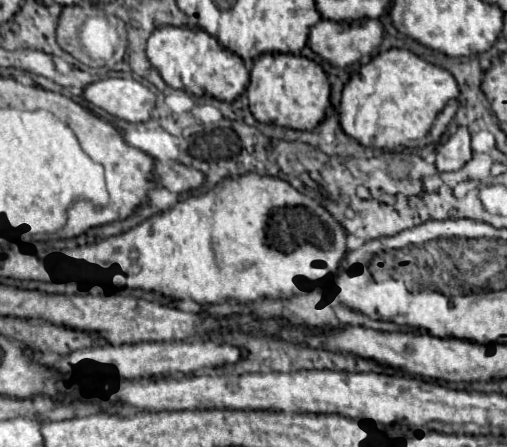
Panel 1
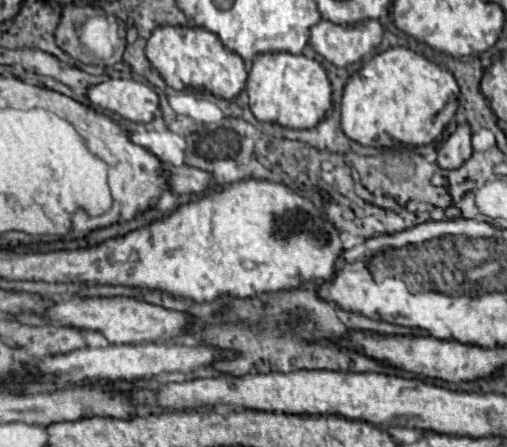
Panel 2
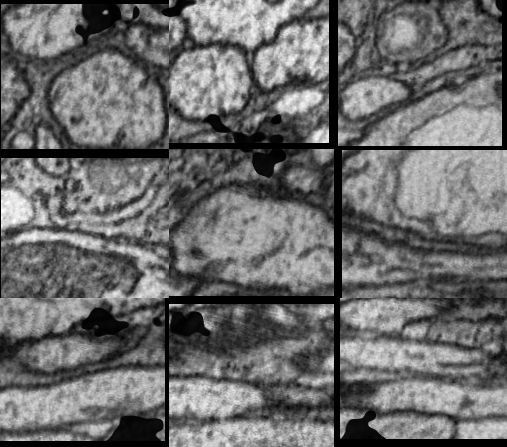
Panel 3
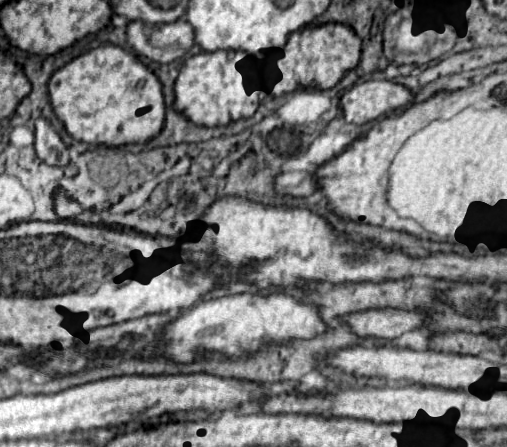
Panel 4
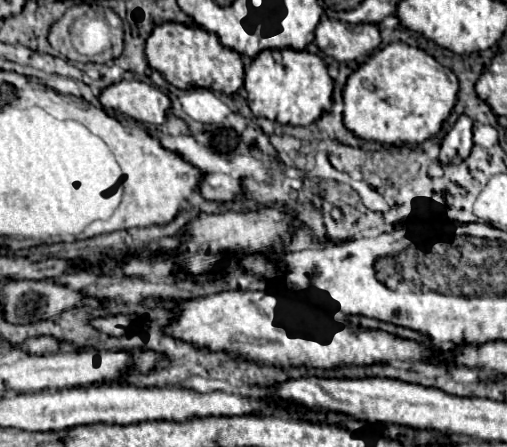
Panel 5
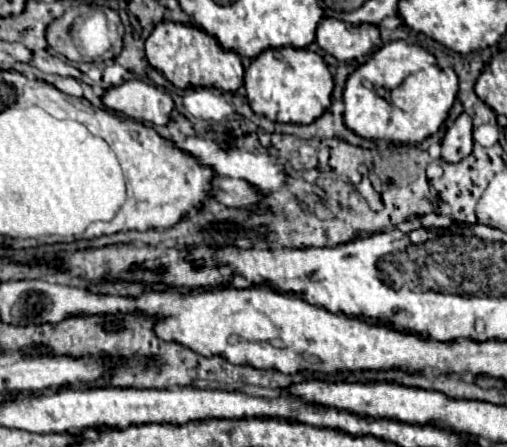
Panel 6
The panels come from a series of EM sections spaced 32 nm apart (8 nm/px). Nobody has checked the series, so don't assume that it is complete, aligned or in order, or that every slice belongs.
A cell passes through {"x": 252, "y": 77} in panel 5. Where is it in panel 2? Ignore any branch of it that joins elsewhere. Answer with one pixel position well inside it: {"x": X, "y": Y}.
{"x": 285, "y": 89}

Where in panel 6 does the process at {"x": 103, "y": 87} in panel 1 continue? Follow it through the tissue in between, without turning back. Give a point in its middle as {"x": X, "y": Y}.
{"x": 142, "y": 102}

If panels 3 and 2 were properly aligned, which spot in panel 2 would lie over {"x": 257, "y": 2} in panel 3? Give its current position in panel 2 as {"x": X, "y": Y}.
{"x": 240, "y": 9}

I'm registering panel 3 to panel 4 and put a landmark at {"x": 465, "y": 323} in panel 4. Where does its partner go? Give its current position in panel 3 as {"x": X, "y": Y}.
{"x": 467, "y": 315}

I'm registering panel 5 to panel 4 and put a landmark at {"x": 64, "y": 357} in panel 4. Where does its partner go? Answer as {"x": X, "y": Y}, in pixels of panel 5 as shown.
{"x": 442, "y": 357}

